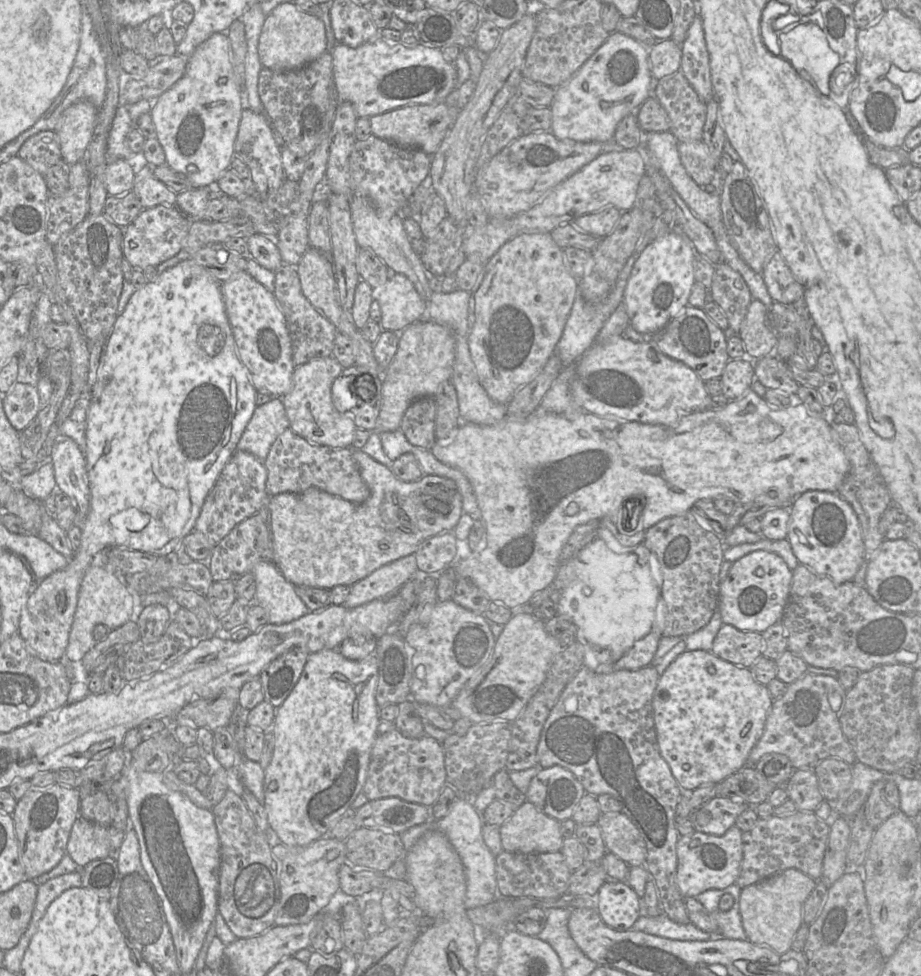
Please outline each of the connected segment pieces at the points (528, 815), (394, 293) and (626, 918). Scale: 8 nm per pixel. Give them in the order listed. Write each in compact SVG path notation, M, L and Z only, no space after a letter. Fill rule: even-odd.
M525 801L500 827L504 851L545 853L561 850L564 837L557 819Z
M392 272L384 285L372 289L373 298L378 301L381 309L382 330L400 333L409 325L418 321L422 315L426 314L427 301L422 299L413 283L404 274Z
M608 879L596 895L597 912L610 928L629 930L644 915L642 898L626 882Z

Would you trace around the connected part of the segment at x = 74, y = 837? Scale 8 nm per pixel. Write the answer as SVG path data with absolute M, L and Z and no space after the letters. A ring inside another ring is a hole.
M82 816L73 823L66 851L80 867L116 853L111 850L107 829Z

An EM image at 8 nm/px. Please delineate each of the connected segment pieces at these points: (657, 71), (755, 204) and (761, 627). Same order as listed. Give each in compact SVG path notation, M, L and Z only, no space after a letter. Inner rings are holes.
M672 39L657 41L649 50L648 60L654 81L680 70L681 46Z
M734 161L721 194L721 215L732 246L755 271L762 273L769 257L777 250L764 200L741 161Z
M766 550L752 551L734 561L727 576L720 582L718 610L723 623L742 631L763 633L770 626L782 622L792 573L793 570L779 555Z

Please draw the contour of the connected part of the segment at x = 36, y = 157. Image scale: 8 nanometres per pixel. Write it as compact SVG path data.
M46 130L30 136L21 145L17 156L44 175L51 166L62 160L56 132Z

